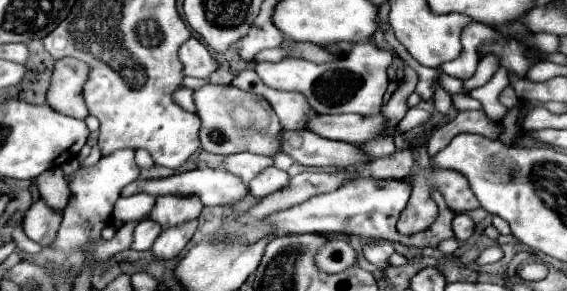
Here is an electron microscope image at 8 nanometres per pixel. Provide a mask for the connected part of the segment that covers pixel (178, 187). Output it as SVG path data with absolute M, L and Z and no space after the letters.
M195 168L191 172L173 174L173 176L159 178L159 180L135 180L123 188L123 196L133 196L137 192L145 192L155 198L165 196L165 194L177 194L177 196L193 194L193 196L199 196L203 206L219 206L219 204L231 204L231 202L241 200L249 190L243 182L239 182L239 178L235 178L231 172L227 172L223 168Z

